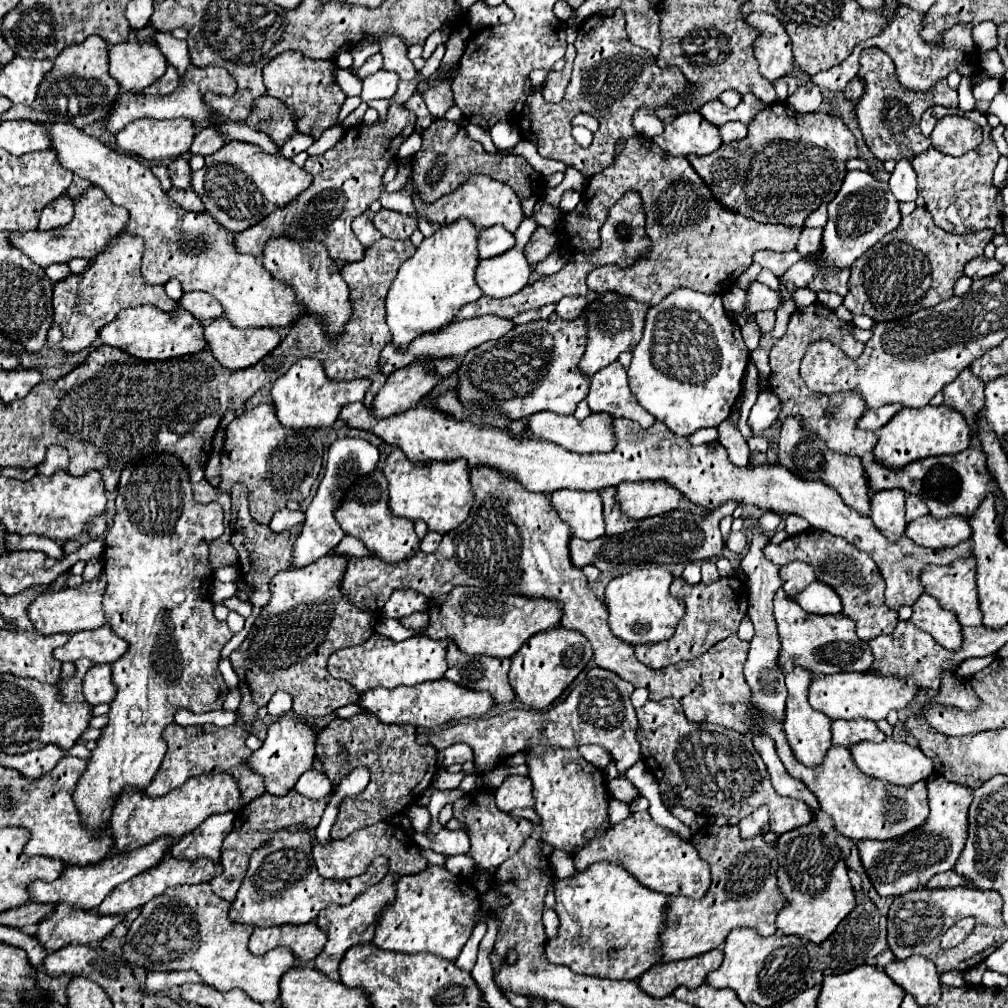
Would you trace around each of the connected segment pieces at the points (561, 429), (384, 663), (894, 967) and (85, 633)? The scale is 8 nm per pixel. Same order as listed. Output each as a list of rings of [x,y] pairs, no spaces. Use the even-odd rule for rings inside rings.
[[[538,412],[536,416],[528,418],[526,428],[538,440],[554,442],[554,444],[558,444],[558,446],[562,446],[570,452],[610,452],[616,446],[612,416],[602,414],[602,412],[590,414],[584,420],[576,420],[574,416],[560,416],[560,414],[554,414],[554,412]]]
[[[372,634],[368,642],[362,646],[342,648],[336,650],[328,660],[328,672],[332,678],[350,682],[358,694],[364,694],[370,688],[380,684],[394,684],[384,688],[398,688],[398,686],[414,686],[428,680],[444,678],[448,664],[446,664],[446,640],[432,640],[424,634],[414,636],[404,642],[394,642],[390,638],[382,638]]]
[[[924,956],[894,960],[884,968],[884,972],[912,994],[918,1006],[936,1004],[940,1000],[940,974],[932,960]]]
[[[110,626],[98,630],[82,630],[70,636],[68,644],[56,648],[54,658],[60,662],[76,662],[80,658],[90,658],[92,662],[116,662],[128,652],[128,642],[112,632]]]

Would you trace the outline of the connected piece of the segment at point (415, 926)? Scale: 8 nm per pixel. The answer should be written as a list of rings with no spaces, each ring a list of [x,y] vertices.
[[[432,864],[418,874],[404,876],[398,882],[396,892],[394,904],[380,914],[372,942],[382,950],[406,954],[430,952],[454,962],[476,926],[474,916],[480,908],[480,892],[474,890],[468,878],[454,876],[446,868]]]

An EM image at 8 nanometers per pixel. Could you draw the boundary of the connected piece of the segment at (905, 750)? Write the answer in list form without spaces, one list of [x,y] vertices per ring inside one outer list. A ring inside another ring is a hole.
[[[886,738],[884,742],[876,744],[876,742],[860,742],[856,746],[850,746],[852,758],[856,760],[858,768],[872,776],[872,778],[880,778],[886,780],[890,784],[900,784],[900,786],[912,786],[920,780],[926,780],[928,776],[934,774],[934,762],[918,748],[918,746],[910,746],[904,742],[894,742],[892,738]]]

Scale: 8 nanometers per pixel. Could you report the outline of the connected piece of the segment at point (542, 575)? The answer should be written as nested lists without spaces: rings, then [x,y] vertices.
[[[476,466],[472,468],[472,488],[476,494],[476,504],[472,506],[470,516],[464,520],[462,526],[456,530],[444,534],[440,548],[432,554],[416,552],[412,558],[406,558],[402,562],[390,564],[380,558],[350,558],[346,576],[342,580],[342,592],[350,596],[354,604],[360,604],[360,608],[368,608],[374,616],[382,606],[388,602],[392,590],[418,590],[424,594],[428,600],[446,596],[454,586],[476,586],[476,588],[488,588],[490,592],[500,592],[500,594],[524,594],[524,596],[534,596],[534,598],[556,598],[564,602],[564,616],[562,616],[562,626],[564,628],[574,628],[580,630],[594,648],[594,660],[600,668],[616,672],[622,680],[634,684],[636,688],[646,688],[650,692],[650,700],[664,700],[664,698],[676,698],[688,720],[692,722],[712,722],[724,728],[730,728],[734,732],[746,734],[752,726],[748,720],[756,714],[756,708],[752,706],[750,698],[750,686],[744,680],[742,668],[748,656],[748,642],[740,640],[738,636],[728,636],[720,644],[712,646],[706,654],[700,658],[676,664],[676,666],[666,666],[662,670],[654,670],[644,666],[642,662],[636,660],[634,647],[620,638],[616,638],[608,626],[608,608],[602,600],[596,598],[596,594],[588,588],[588,580],[582,574],[580,568],[572,566],[570,556],[568,556],[568,540],[570,540],[570,528],[564,524],[550,504],[550,498],[546,494],[536,494],[528,492],[520,482],[516,482],[512,476],[488,468],[488,466]]]

